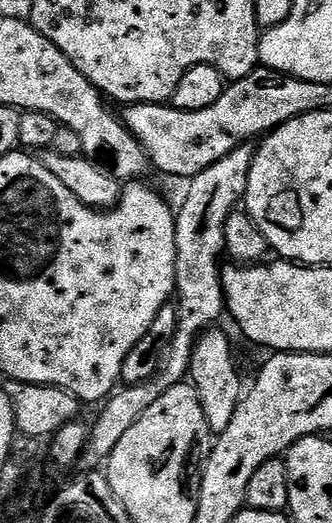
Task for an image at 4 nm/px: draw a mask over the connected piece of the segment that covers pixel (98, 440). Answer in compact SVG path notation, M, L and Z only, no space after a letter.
M244 145L233 149L221 161L213 161L209 169L197 173L186 184L187 196L183 204L177 207L175 217L175 236L177 237L177 265L175 266L175 295L179 324L167 350L167 356L161 361L157 373L149 381L134 385L123 385L102 404L99 416L89 427L87 445L81 456L82 462L91 469L98 468L117 449L121 437L133 429L133 425L173 385L184 382L191 369L191 354L195 342L204 331L214 328L219 318L225 315L223 297L223 273L219 258L225 255L225 220L244 202L249 181L249 169L253 165L256 148Z

